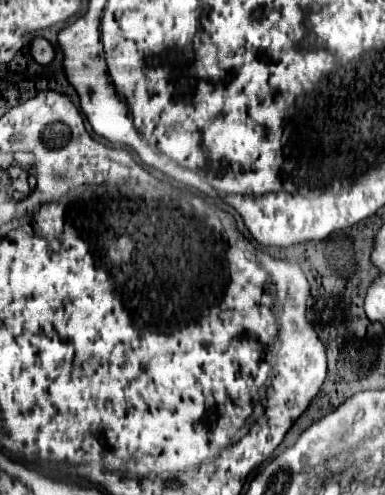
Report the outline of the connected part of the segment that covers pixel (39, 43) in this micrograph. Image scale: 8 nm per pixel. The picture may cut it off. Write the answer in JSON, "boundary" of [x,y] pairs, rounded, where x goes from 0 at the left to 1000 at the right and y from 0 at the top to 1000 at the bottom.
{"boundary":[[[91,77],[86,85],[81,85],[81,109],[86,109],[86,117],[101,125],[101,129],[132,129],[138,121],[143,121],[143,97],[132,93],[132,85],[127,81],[117,81],[117,77]]]}

